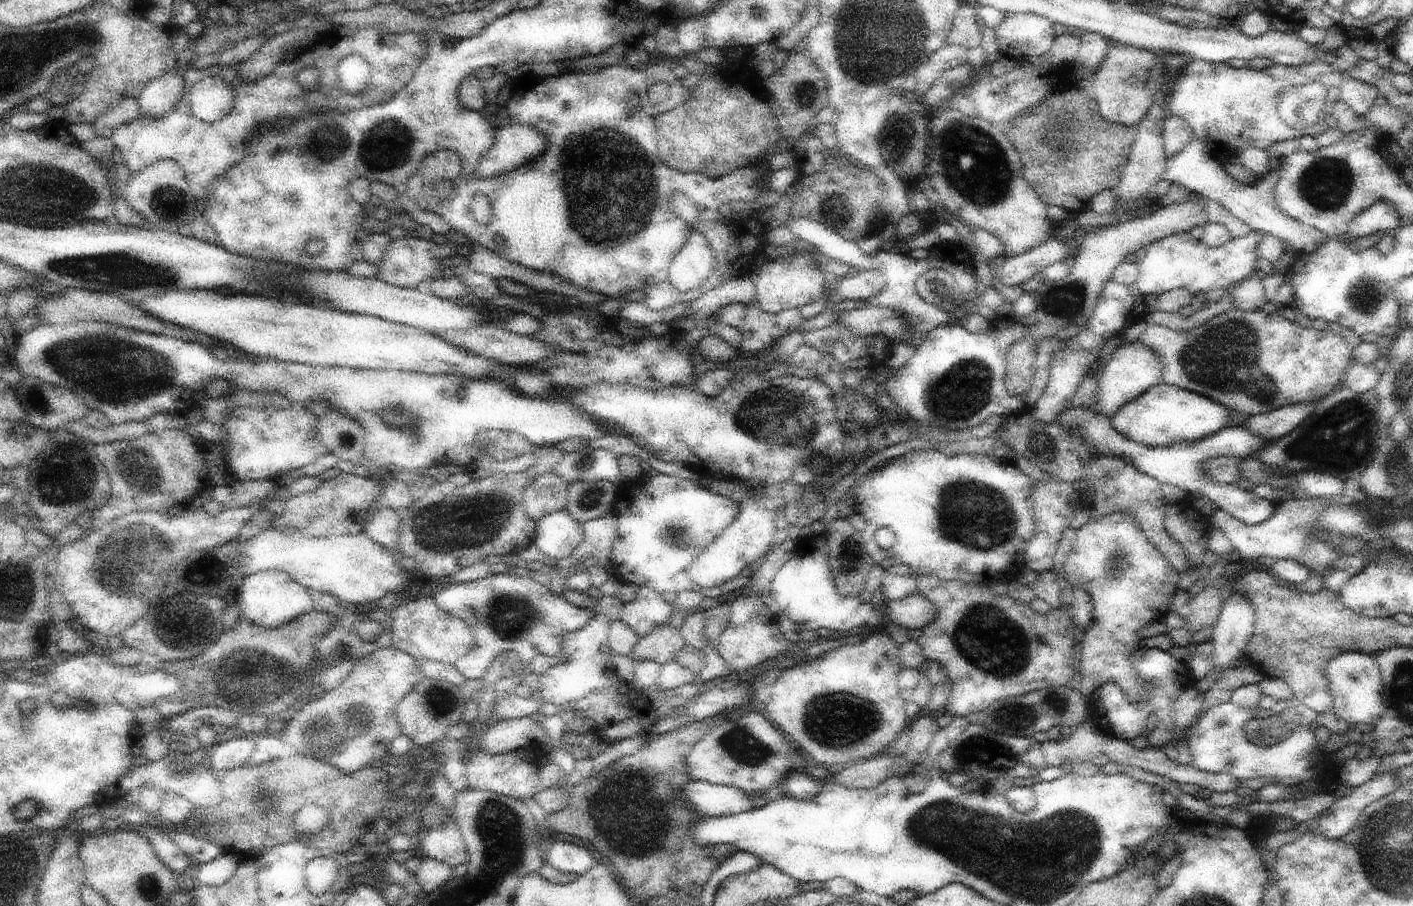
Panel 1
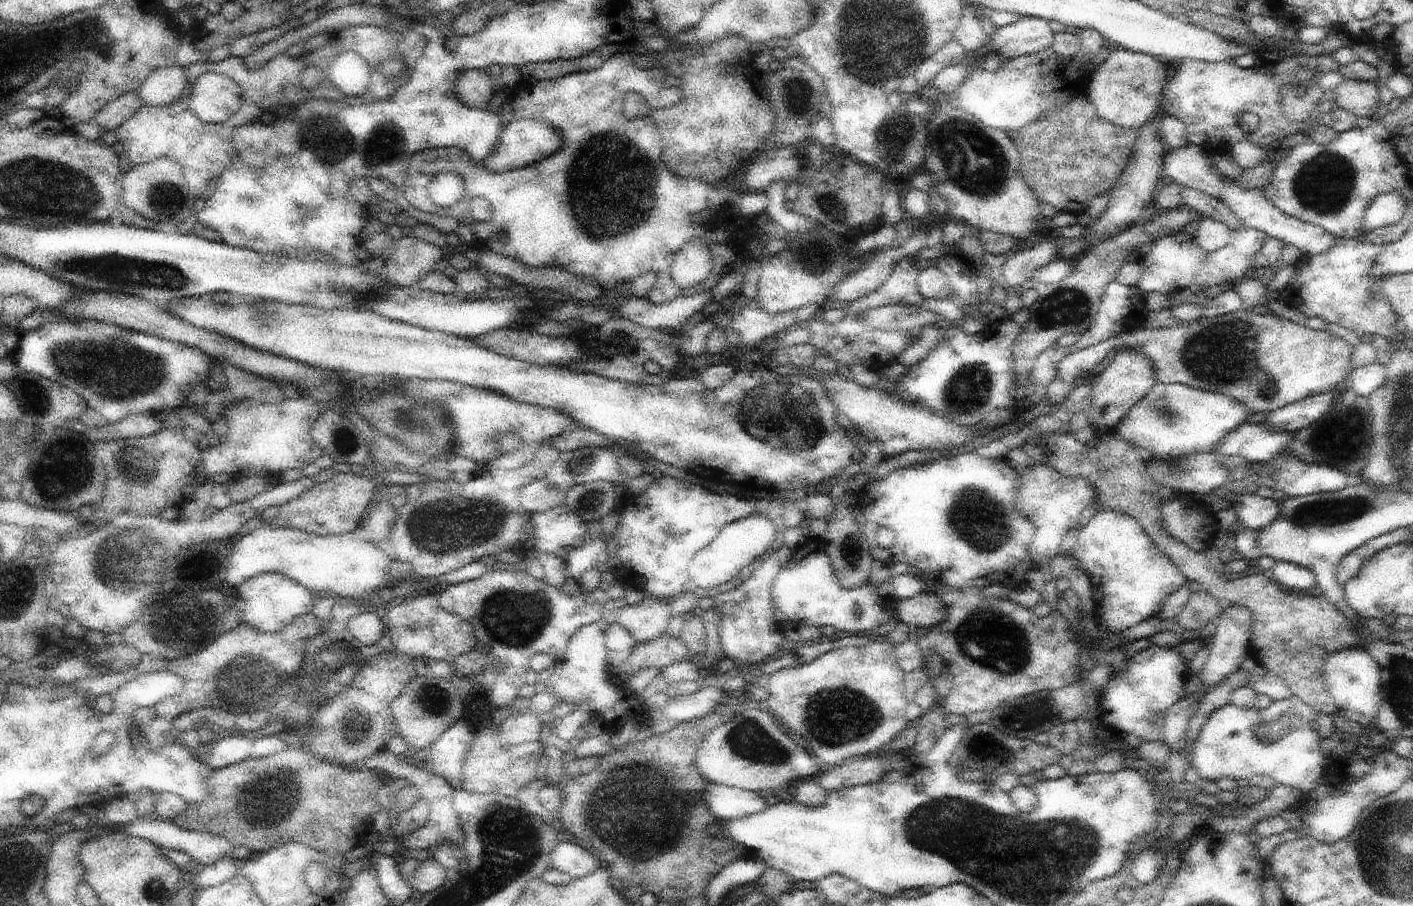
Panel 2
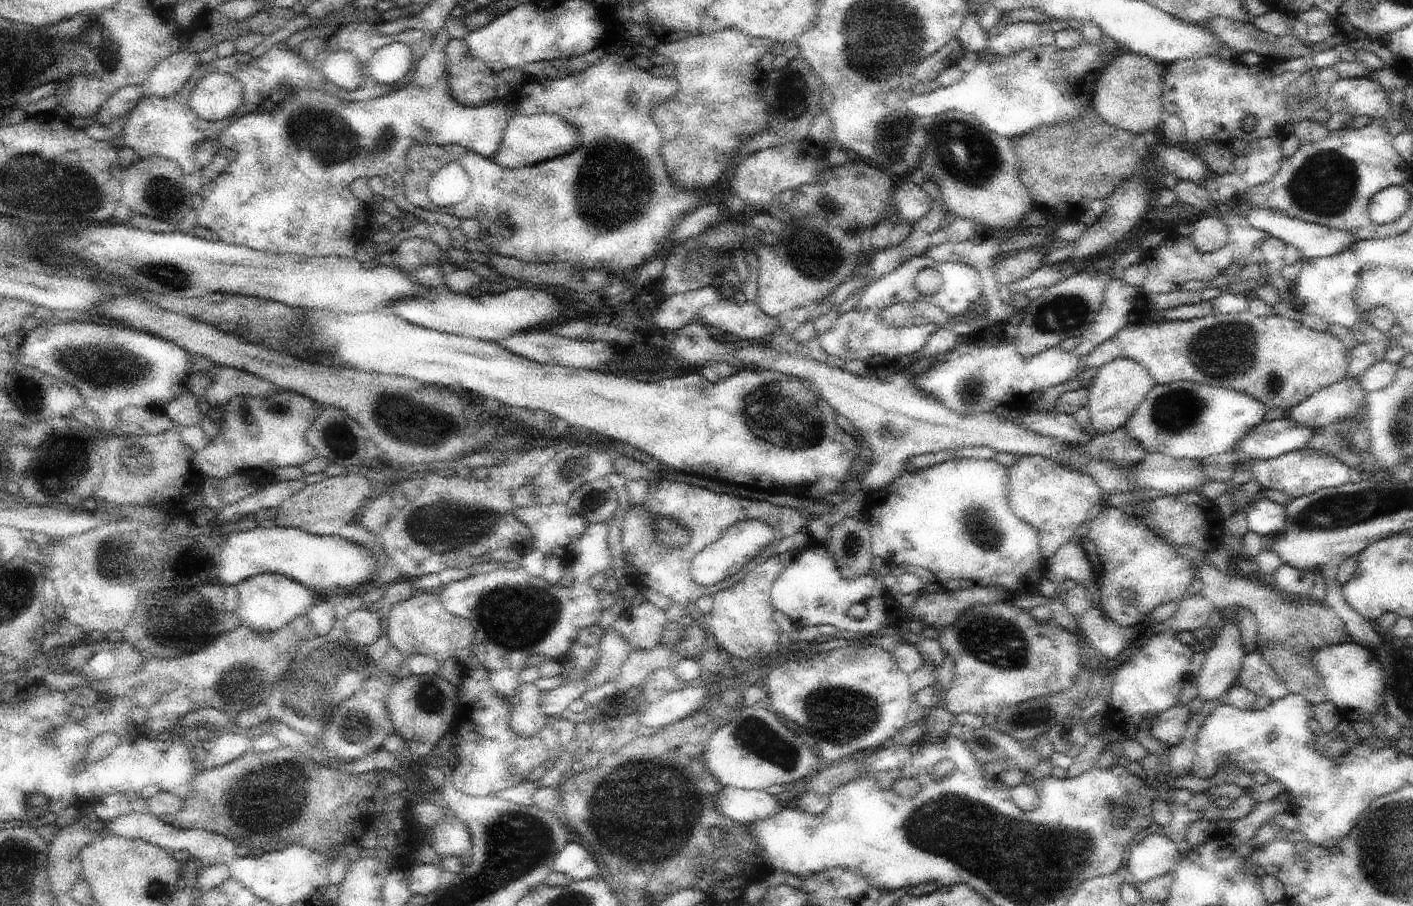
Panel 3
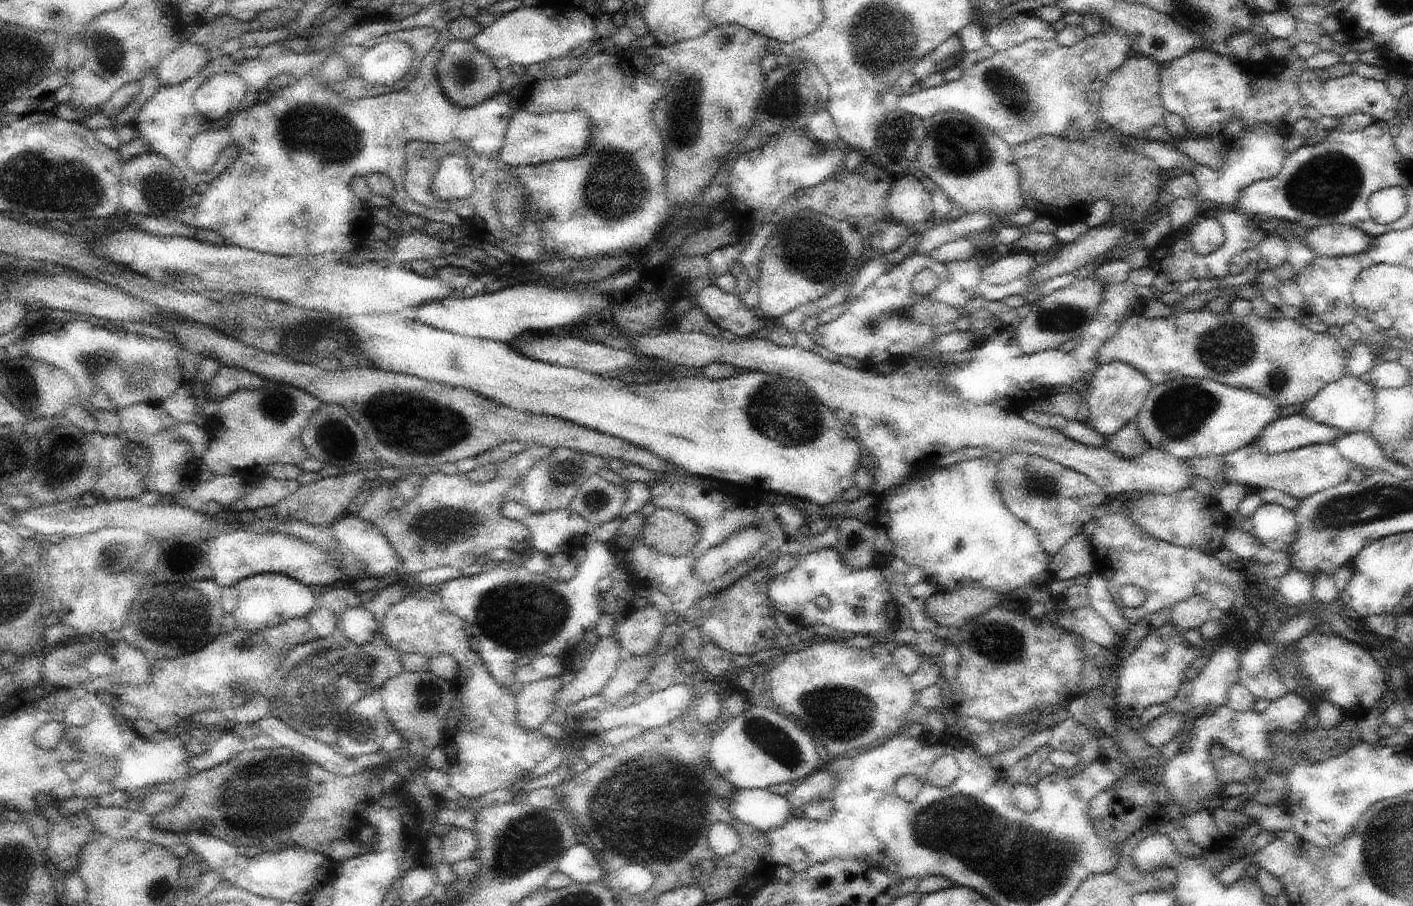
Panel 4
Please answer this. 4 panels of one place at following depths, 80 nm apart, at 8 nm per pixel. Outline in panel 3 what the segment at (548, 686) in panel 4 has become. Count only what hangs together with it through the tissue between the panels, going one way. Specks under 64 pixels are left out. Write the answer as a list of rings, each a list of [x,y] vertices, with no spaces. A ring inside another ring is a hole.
[[[521,683],[517,703],[510,715],[510,728],[514,734],[523,736],[524,738],[538,737],[541,730],[547,725],[546,718],[548,717],[541,711],[541,696],[544,691],[538,690],[534,683]]]

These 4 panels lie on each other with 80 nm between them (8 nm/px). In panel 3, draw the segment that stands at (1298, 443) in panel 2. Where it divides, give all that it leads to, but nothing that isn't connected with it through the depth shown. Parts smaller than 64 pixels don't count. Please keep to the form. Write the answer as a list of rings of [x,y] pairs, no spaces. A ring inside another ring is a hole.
[[[1364,401],[1355,415],[1316,427],[1304,448],[1318,454],[1329,454],[1352,470],[1364,471],[1361,453],[1369,450],[1367,419],[1368,406]]]

